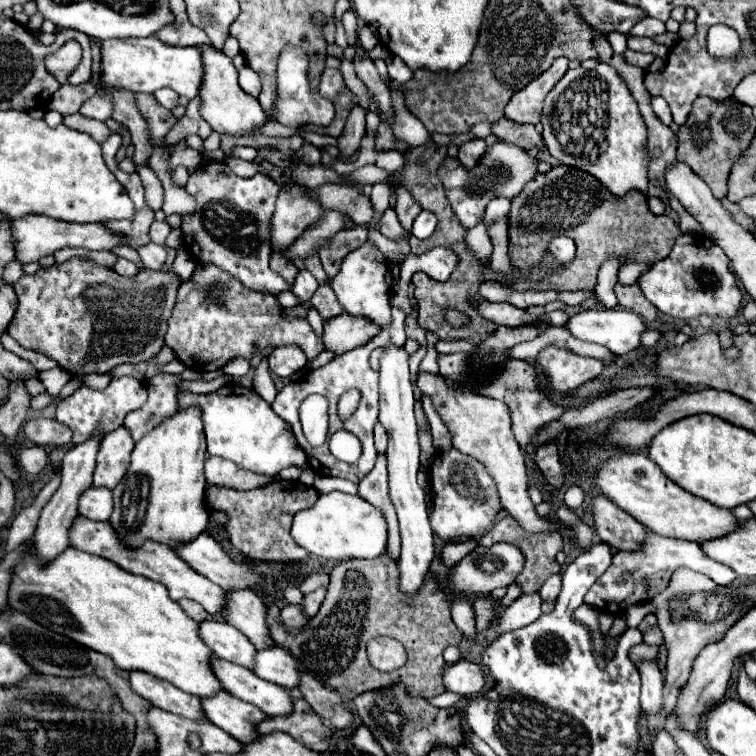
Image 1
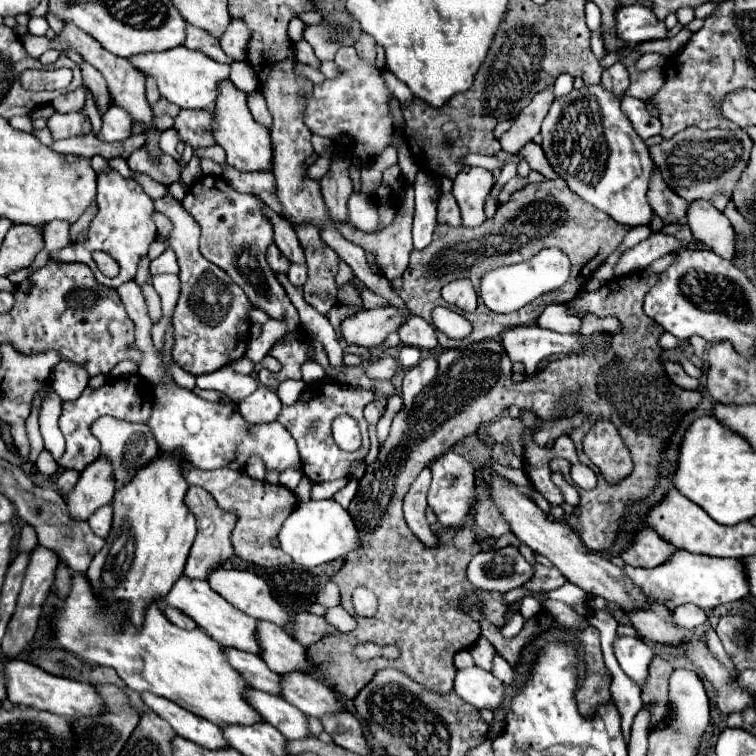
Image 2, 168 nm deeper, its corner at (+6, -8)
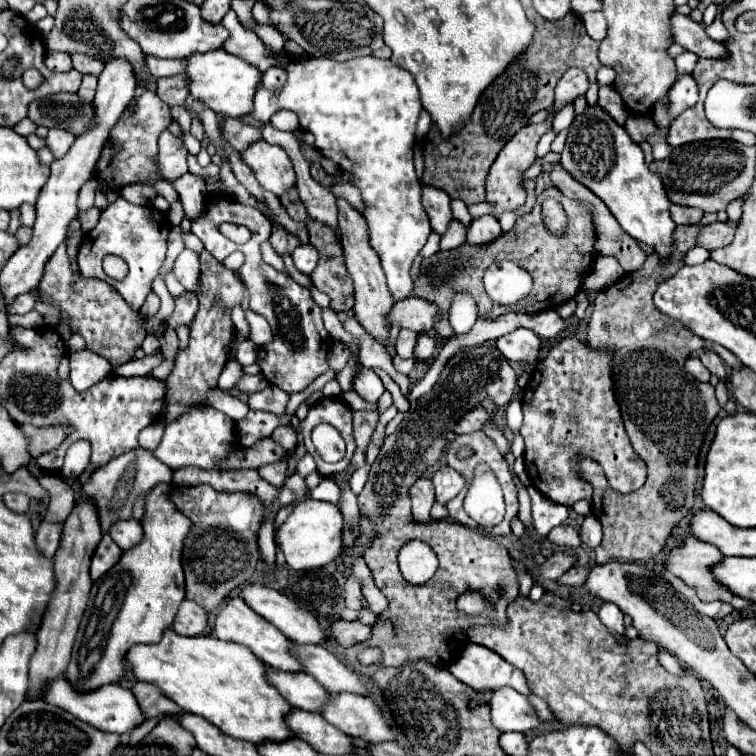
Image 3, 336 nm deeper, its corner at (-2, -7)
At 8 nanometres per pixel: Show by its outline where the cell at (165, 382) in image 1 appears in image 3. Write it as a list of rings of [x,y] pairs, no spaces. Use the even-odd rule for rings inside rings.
[[[135,447],[123,455],[119,455],[117,459],[111,459],[111,463],[99,467],[91,479],[83,485],[81,495],[79,497],[93,497],[99,509],[99,519],[101,519],[101,527],[103,533],[107,533],[107,529],[111,527],[111,523],[115,523],[117,519],[127,519],[131,517],[133,511],[133,503],[139,495],[147,493],[151,487],[155,487],[157,483],[169,483],[171,481],[171,467],[161,463],[153,451],[143,449],[143,447]]]

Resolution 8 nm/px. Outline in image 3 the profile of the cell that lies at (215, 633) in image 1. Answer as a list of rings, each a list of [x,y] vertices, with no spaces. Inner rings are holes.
[[[267,665],[265,671],[269,683],[277,687],[277,691],[297,709],[305,711],[319,711],[325,695],[329,695],[311,675],[305,673],[287,673]]]

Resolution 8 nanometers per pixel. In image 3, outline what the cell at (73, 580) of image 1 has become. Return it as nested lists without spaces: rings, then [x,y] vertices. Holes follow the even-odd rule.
[[[165,629],[159,643],[133,645],[125,655],[137,681],[151,683],[173,699],[183,711],[205,717],[223,733],[261,743],[263,739],[281,741],[293,737],[285,725],[285,713],[291,705],[265,679],[265,663],[261,663],[245,645],[221,641],[211,635],[185,637],[173,629]]]

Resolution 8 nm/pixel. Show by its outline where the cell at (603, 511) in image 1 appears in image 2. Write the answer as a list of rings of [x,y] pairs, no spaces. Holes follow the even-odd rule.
[[[643,528],[637,532],[633,546],[621,554],[621,558],[629,566],[637,568],[655,568],[657,564],[663,564],[665,558],[669,558],[677,548],[663,540],[653,528]]]

